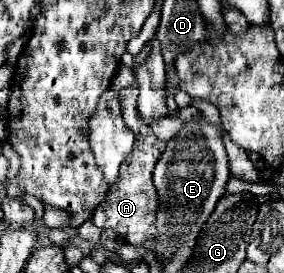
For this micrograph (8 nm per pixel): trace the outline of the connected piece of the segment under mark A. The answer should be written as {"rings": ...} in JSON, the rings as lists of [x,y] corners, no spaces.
{"rings":[[[132,86],[119,92],[122,117],[124,117],[124,123],[136,133],[136,145],[134,145],[132,153],[126,157],[126,163],[122,165],[122,179],[118,179],[118,183],[114,183],[114,187],[110,187],[108,197],[96,207],[96,211],[92,215],[94,225],[98,225],[100,229],[108,229],[108,227],[114,229],[126,243],[136,245],[136,247],[142,245],[144,241],[154,239],[154,213],[158,209],[158,195],[152,185],[152,171],[154,171],[154,163],[158,161],[162,147],[166,147],[166,143],[162,139],[158,139],[142,123],[142,119],[138,119],[138,95],[138,88]]]}

